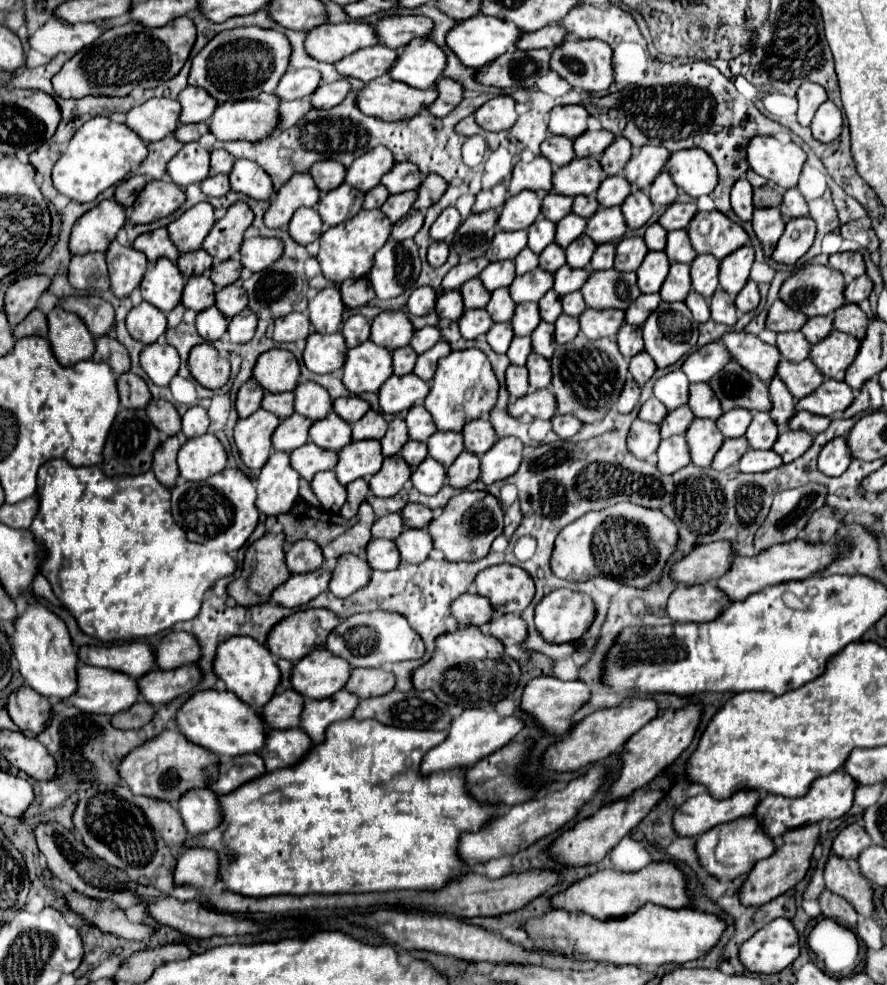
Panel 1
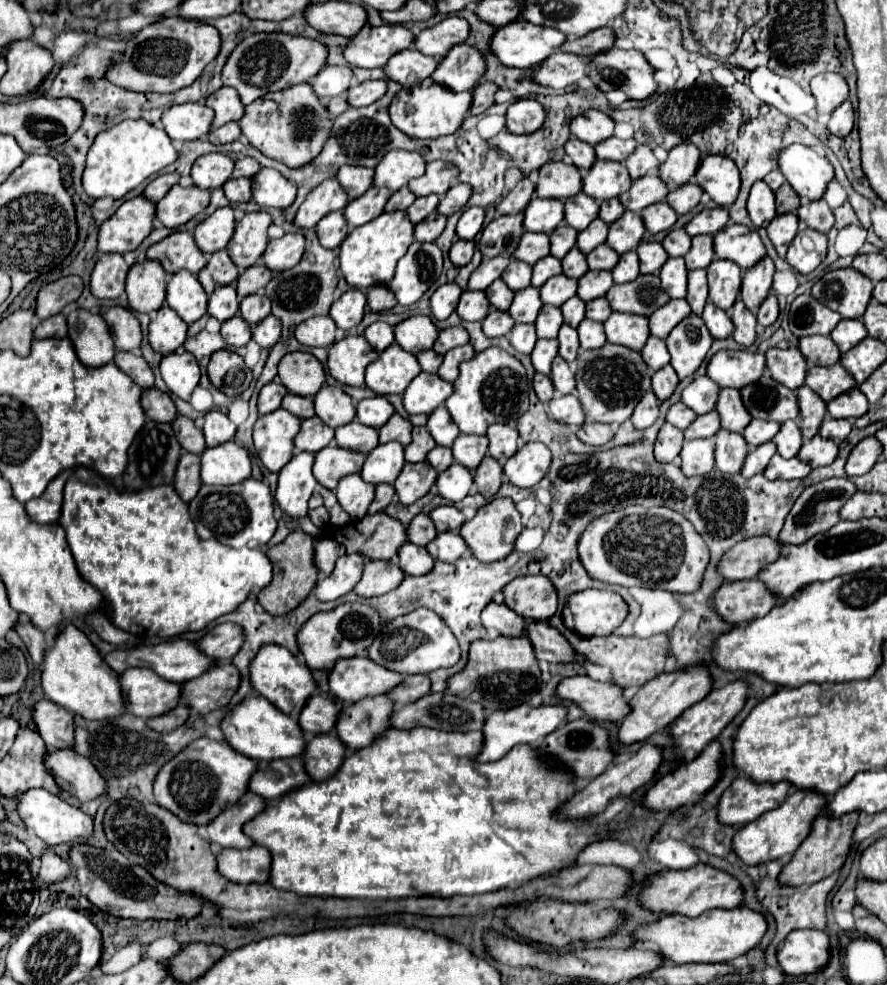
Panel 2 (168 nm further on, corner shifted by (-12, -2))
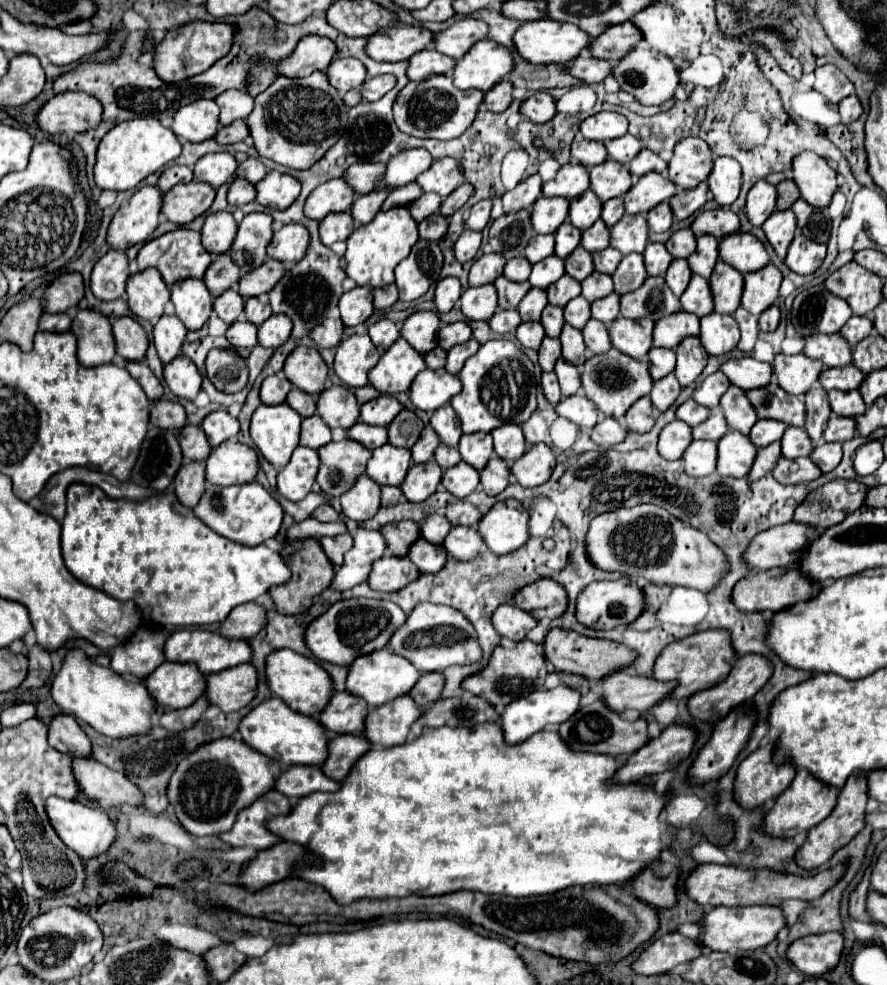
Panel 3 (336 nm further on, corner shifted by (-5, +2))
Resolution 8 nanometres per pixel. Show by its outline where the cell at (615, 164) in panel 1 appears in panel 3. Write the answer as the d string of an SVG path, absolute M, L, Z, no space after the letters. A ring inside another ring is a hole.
M643 148L639 154L637 154L637 158L629 164L629 172L635 176L635 178L641 178L641 176L645 176L647 172L665 172L667 170L667 162L665 160L661 160L655 152L651 152L651 150L647 150L647 148Z

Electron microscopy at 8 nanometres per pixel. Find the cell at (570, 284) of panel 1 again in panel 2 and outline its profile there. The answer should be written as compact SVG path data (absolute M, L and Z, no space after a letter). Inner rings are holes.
M588 270L588 274L584 274L584 278L578 280L578 298L588 302L594 298L600 298L608 292L608 288L612 286L612 274L610 272L596 272L596 270Z

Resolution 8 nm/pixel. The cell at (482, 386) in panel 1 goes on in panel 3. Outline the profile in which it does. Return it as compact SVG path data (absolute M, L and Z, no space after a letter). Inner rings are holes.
M511 340L485 342L479 352L465 362L459 378L463 382L463 390L451 400L451 406L461 418L465 434L489 432L503 424L523 426L533 410L537 410L539 380L535 376L535 364Z

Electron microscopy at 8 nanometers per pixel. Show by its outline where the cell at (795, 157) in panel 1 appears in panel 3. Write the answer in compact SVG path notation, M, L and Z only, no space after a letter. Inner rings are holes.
M803 152L793 160L793 180L801 196L815 208L829 206L837 192L837 172L815 152Z

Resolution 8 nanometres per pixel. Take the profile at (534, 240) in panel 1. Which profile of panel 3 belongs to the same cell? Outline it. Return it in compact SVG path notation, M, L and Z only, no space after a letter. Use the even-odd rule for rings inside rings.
M569 222L561 224L555 234L555 254L559 258L567 258L571 250L575 250L579 244L581 244L581 230L577 230Z

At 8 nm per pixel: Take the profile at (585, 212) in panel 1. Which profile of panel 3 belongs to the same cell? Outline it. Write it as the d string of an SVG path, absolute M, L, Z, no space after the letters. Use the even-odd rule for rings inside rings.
M611 198L609 202L603 204L603 214L601 214L601 220L611 228L613 224L617 224L621 220L621 216L625 214L625 208L623 208L623 198Z

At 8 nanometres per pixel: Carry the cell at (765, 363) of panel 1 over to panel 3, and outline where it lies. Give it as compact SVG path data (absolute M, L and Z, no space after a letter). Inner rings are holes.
M777 354L773 360L773 370L777 376L777 384L785 392L793 396L803 396L819 380L823 366L821 362L811 360L805 354L797 354L797 356Z

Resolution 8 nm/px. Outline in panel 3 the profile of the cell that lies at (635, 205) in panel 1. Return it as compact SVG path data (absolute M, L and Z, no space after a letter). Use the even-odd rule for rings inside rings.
M661 202L661 206L653 208L647 214L647 222L649 222L649 228L653 232L665 232L665 230L669 230L671 224L673 224L673 210L671 210L669 202Z

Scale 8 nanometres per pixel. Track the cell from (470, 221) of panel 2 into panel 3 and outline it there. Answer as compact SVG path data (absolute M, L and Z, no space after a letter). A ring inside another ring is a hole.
M481 200L479 204L475 204L475 206L471 208L471 214L469 214L469 218L465 220L465 226L471 228L471 230L481 232L481 230L487 226L489 218L491 218L491 200Z

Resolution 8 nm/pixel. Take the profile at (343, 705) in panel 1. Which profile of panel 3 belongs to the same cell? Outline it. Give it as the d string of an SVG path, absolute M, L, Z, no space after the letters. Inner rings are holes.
M411 696L395 698L393 702L369 710L363 736L367 736L369 742L377 748L397 746L401 742L407 742L409 728L419 716L421 708L415 706Z

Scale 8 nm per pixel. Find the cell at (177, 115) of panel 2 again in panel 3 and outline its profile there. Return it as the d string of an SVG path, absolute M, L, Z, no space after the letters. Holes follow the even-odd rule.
M197 100L179 108L173 118L173 132L181 140L203 142L219 130L219 106L213 100Z

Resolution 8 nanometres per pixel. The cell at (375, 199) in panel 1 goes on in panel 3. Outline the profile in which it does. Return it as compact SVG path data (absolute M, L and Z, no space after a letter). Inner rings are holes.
M415 182L407 184L407 186L401 186L401 188L395 188L389 192L385 204L381 206L381 210L389 210L389 208L395 208L395 206L409 206L411 202L415 202L419 196L423 194L421 186L417 186Z

